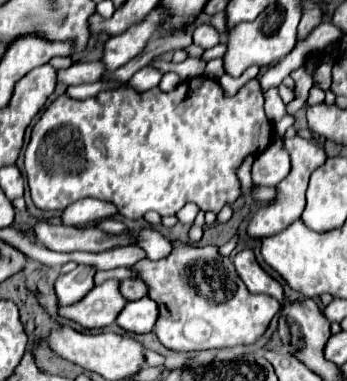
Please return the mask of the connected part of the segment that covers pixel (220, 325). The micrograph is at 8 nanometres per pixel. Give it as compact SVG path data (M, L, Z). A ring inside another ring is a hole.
M180 239L172 241L172 251L168 257L152 261L148 257L140 259L130 267L134 277L146 281L148 297L158 303L158 333L156 337L160 343L172 351L206 351L206 349L220 349L220 347L234 347L234 345L250 345L266 331L270 319L280 311L280 303L270 295L252 295L242 279L238 277L234 263L230 257L222 257L216 245L196 247L184 243Z

